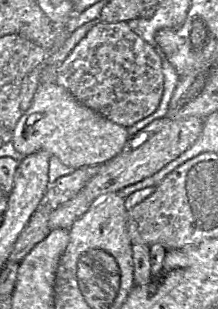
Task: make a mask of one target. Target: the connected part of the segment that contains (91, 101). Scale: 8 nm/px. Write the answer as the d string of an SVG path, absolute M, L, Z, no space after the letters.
M99 22L77 43L60 65L55 83L66 88L85 106L128 128L152 114L157 108L163 93L164 78L161 64L156 50L134 33L127 22Z

